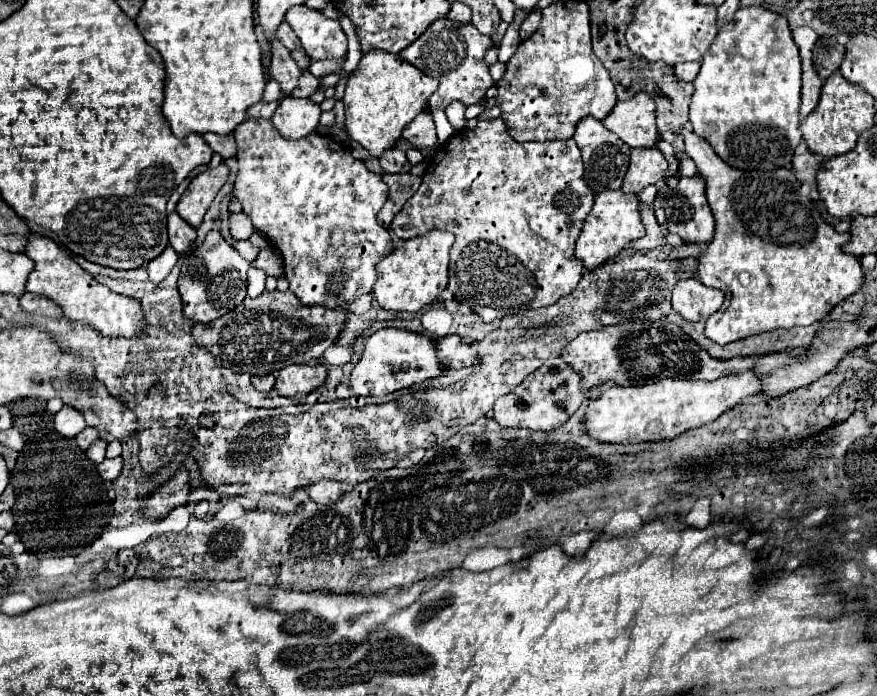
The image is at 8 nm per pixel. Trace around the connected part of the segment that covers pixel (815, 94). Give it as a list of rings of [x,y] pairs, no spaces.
[[[810,56],[802,58],[802,104],[818,104],[820,98],[820,88],[822,88],[822,80],[818,78],[818,72],[812,64]]]

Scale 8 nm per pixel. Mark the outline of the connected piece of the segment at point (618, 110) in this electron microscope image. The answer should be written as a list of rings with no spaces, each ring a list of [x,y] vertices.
[[[644,92],[626,102],[616,102],[602,124],[618,134],[630,148],[652,148],[660,140],[654,120],[654,102]]]

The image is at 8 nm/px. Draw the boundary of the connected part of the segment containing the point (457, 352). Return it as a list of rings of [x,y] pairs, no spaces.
[[[444,336],[436,340],[436,352],[438,352],[438,360],[442,366],[450,366],[450,368],[462,368],[462,366],[476,366],[478,364],[478,356],[476,350],[466,344],[460,336]]]

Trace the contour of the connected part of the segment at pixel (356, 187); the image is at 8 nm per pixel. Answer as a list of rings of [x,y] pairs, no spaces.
[[[256,118],[242,122],[234,136],[240,164],[234,196],[240,200],[242,212],[252,220],[254,230],[268,236],[270,244],[282,254],[284,276],[298,300],[304,306],[346,310],[356,298],[370,294],[376,282],[374,266],[394,250],[388,230],[376,222],[376,214],[388,198],[386,182],[370,172],[362,160],[356,160],[348,146],[316,132],[300,140],[284,140],[270,120]]]

